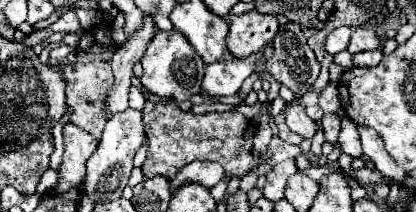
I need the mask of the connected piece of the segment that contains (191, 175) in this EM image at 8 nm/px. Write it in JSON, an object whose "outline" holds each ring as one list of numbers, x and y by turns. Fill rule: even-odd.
{"outline":[[193,161,189,165,185,165,185,169,181,169,177,173,177,177,171,181,171,191,177,191,179,187,187,185,187,183,199,183,203,187,213,187,221,181,223,177,223,167,213,163,213,161]]}

